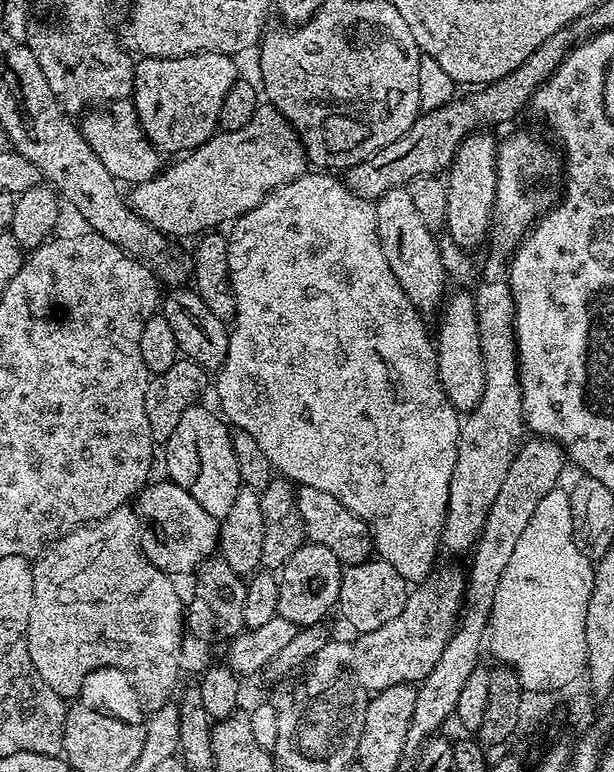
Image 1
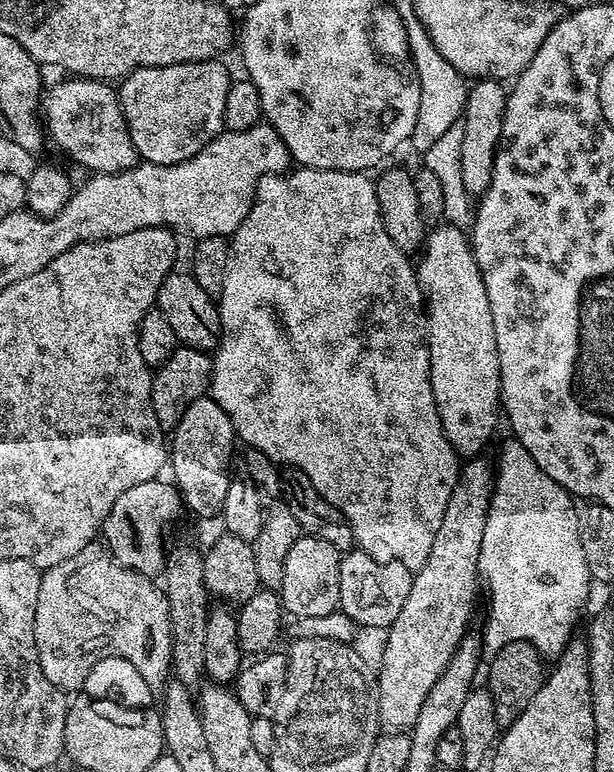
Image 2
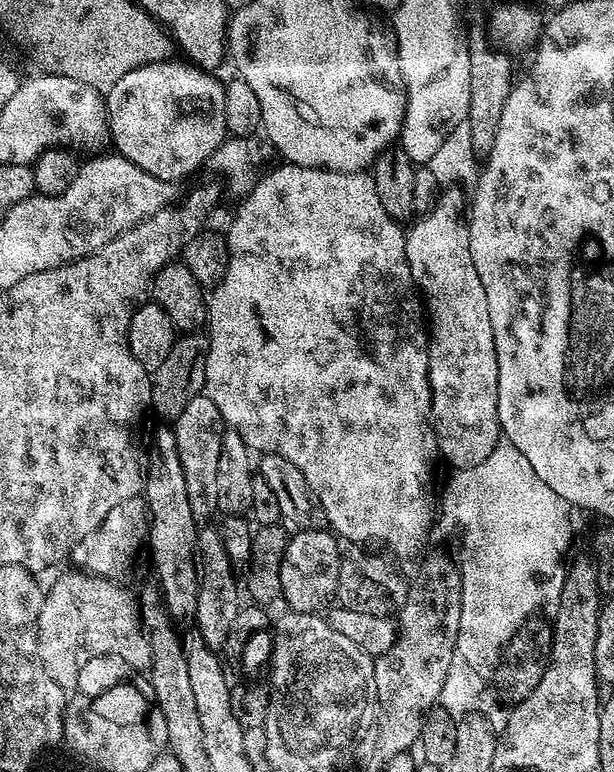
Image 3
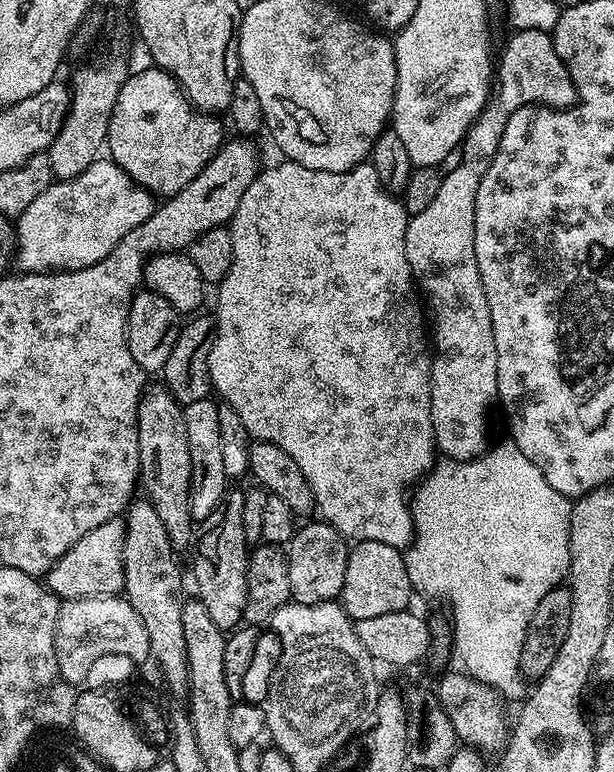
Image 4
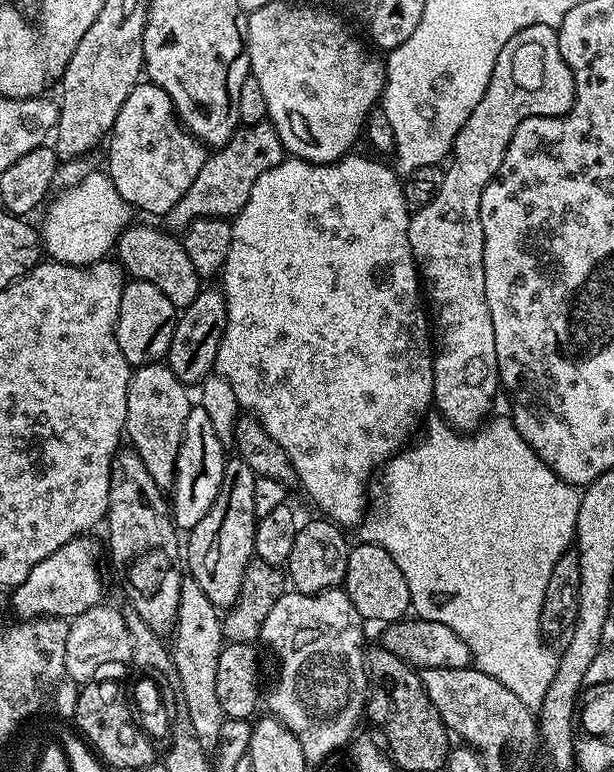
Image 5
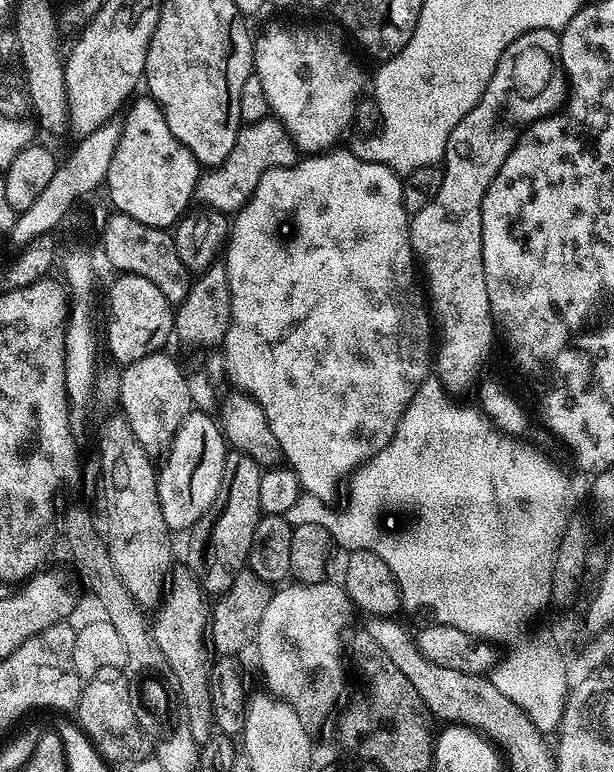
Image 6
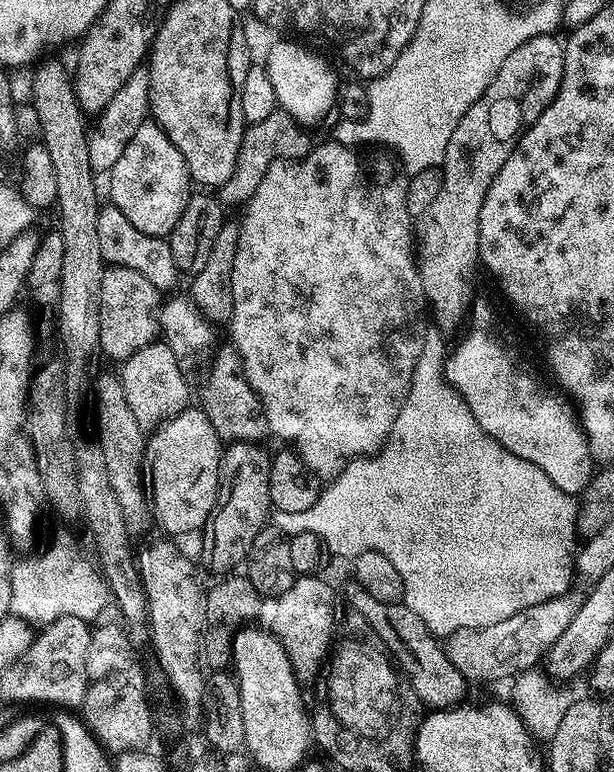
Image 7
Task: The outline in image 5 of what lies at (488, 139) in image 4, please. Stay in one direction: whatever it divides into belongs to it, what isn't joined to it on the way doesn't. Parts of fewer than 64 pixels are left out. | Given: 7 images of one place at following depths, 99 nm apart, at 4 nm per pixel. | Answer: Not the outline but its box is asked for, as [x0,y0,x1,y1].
[408,24,576,434]

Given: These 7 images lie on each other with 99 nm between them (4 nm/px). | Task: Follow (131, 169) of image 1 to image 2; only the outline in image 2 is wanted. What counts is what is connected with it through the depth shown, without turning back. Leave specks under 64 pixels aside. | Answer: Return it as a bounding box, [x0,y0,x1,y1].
[42,78,138,174]

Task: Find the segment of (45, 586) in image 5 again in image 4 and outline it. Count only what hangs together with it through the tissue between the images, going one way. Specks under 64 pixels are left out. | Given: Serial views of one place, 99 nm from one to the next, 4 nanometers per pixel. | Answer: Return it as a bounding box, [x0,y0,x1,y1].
[46,520,124,601]

